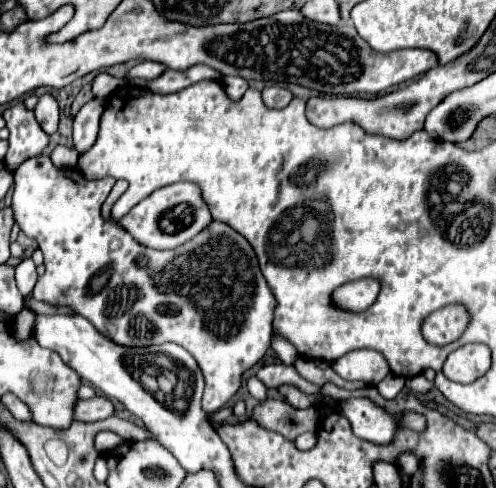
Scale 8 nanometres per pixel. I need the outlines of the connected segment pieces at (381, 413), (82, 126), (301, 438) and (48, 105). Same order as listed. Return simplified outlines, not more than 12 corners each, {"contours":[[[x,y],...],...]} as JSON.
{"contours":[[[346,399],[340,411],[356,437],[394,439],[394,417],[372,401]],[[92,99],[74,117],[74,149],[94,145],[106,99]],[[316,433],[298,435],[294,445],[300,451],[312,449]],[[42,95],[34,115],[46,135],[58,129],[58,103]]]}

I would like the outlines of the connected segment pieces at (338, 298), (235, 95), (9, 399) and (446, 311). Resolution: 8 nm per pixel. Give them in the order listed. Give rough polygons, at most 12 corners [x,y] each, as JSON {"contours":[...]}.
{"contours":[[[378,279],[350,281],[334,291],[340,309],[368,309],[380,293]],[[224,76],[222,87],[232,101],[242,99],[248,89],[242,77]],[[12,393],[2,403],[22,421],[30,421],[30,409]],[[462,303],[432,311],[422,337],[432,345],[458,341],[470,323]]]}

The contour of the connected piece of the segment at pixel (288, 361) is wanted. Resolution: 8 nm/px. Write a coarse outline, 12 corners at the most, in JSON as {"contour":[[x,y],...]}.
{"contour":[[282,337],[271,341],[271,349],[284,365],[292,365],[298,357]]}

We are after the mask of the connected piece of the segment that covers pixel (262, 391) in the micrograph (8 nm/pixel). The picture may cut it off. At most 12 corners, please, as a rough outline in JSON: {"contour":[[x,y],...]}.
{"contour":[[256,375],[248,379],[248,391],[258,401],[266,399],[266,385]]}

